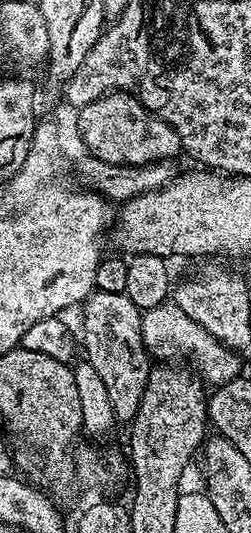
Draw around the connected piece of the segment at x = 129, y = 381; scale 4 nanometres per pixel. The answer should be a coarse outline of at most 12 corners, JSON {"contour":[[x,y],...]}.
{"contour":[[96,290],[81,310],[86,362],[129,423],[150,371],[142,312]]}

